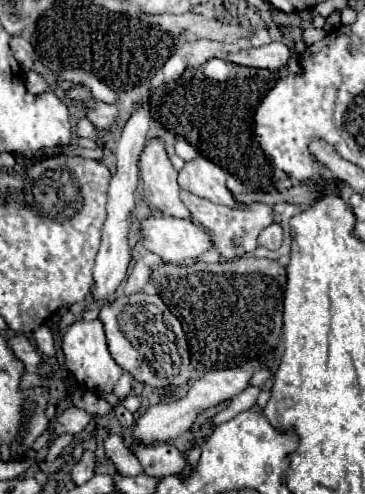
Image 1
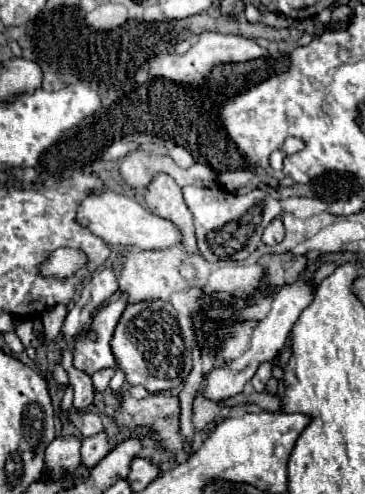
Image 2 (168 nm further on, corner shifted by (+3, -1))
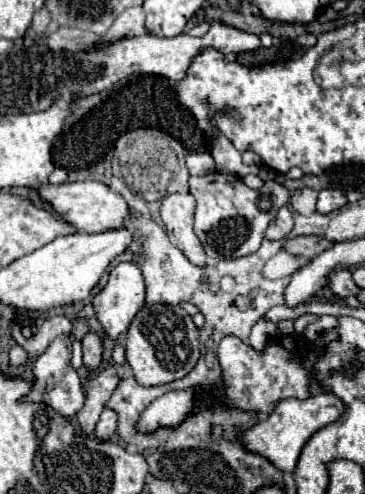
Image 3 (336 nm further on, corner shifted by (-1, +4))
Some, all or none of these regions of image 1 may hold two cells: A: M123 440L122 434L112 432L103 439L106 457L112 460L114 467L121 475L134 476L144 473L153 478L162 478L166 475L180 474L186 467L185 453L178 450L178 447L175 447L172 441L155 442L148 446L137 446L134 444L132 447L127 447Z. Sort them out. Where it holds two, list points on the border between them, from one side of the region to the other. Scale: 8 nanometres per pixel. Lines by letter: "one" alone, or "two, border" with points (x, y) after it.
A: two, border (131, 447), (131, 453), (138, 461), (143, 472)

